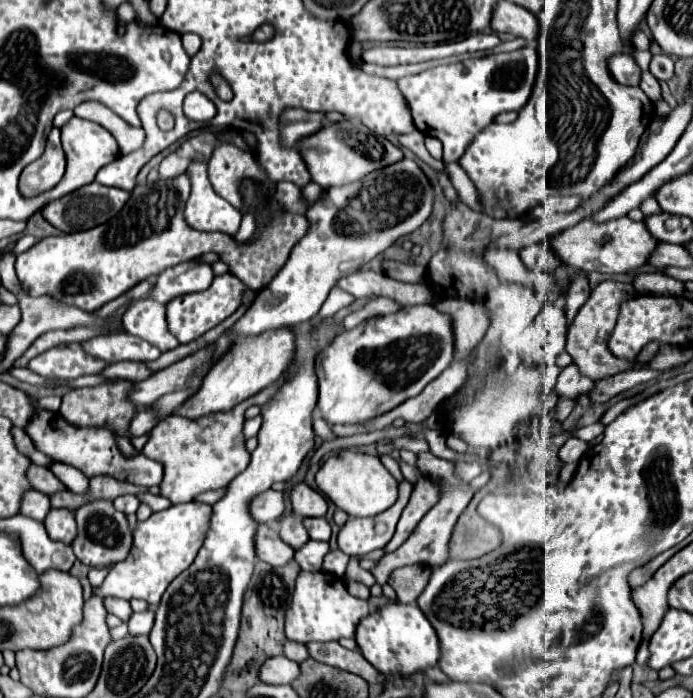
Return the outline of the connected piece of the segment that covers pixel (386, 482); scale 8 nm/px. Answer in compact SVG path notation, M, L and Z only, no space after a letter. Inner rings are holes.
M341 450L339 454L331 454L315 474L315 482L319 490L349 516L377 516L391 508L391 504L397 500L397 480L389 470L385 470L381 460L373 454L355 450Z

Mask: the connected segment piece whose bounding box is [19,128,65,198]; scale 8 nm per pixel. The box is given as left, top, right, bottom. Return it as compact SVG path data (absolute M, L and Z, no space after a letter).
M53 128L47 136L45 152L31 166L26 166L19 177L19 191L31 198L34 189L51 189L65 172L65 154L61 148L61 131Z

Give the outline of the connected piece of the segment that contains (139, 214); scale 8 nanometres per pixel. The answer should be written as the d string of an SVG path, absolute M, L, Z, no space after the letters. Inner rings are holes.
M183 172L175 178L169 178L169 180L159 178L157 182L137 184L131 190L131 196L125 202L125 206L121 208L121 212L115 218L111 218L109 222L95 226L91 230L85 230L85 232L43 238L35 246L31 246L27 252L17 256L15 272L17 272L21 288L25 288L25 294L29 294L29 296L51 294L59 302L77 306L85 312L95 312L103 304L107 304L107 302L115 300L117 296L125 294L127 290L131 290L135 284L143 282L149 276L157 276L159 272L167 270L169 266L181 264L183 260L197 258L199 254L205 254L205 252L217 252L223 256L223 260L231 262L231 274L237 274L237 278L243 280L243 284L247 288L257 292L257 290L265 288L269 284L269 280L275 278L275 274L287 262L291 248L297 244L297 240L301 240L305 236L305 232L309 228L309 222L305 216L273 210L271 220L261 228L261 234L253 242L237 242L233 236L229 236L225 232L199 232L199 230L191 228L183 216L183 210L185 210L183 204L189 198L189 190L191 190L191 180L189 180L187 172Z

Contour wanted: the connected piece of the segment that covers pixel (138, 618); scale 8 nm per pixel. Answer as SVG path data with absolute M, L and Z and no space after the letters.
M149 606L145 612L137 612L127 620L129 626L129 634L137 636L137 634L149 634L153 628L153 618L155 618L155 610L153 606Z

